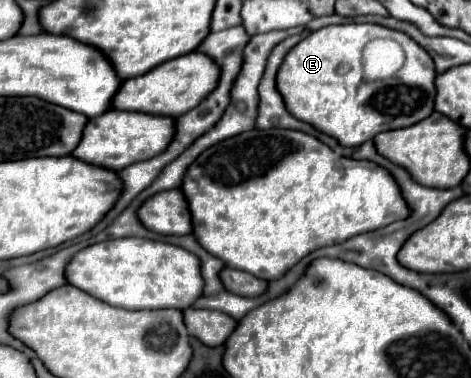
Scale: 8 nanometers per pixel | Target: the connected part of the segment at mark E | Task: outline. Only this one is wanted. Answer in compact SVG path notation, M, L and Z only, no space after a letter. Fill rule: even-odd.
M338 24L312 32L284 58L276 80L290 114L334 136L342 146L360 146L380 132L412 126L428 118L436 104L436 68L430 54L404 32L378 24ZM372 38L392 38L406 52L404 68L390 80L370 82L362 74L362 48Z

